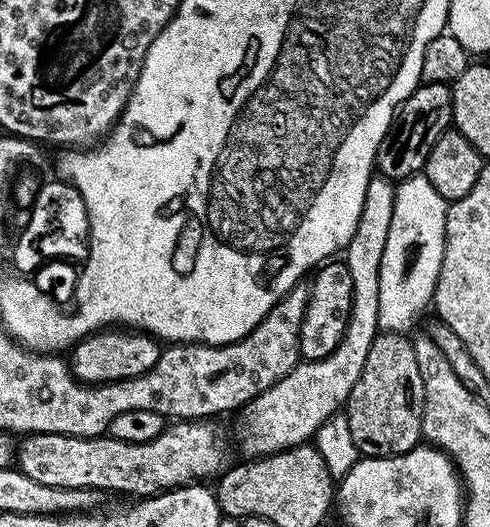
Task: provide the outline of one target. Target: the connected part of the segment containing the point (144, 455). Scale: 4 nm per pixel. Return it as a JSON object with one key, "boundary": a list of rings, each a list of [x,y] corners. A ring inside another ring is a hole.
{"boundary":[[[177,420],[166,425],[155,440],[146,442],[124,442],[112,436],[84,438],[59,432],[26,434],[17,443],[16,469],[22,470],[31,480],[47,484],[47,488],[71,488],[72,490],[110,490],[113,494],[134,494],[134,499],[152,498],[164,490],[176,486],[200,483],[202,480],[216,479],[226,469],[225,446],[221,443],[218,423],[213,420]]]}

